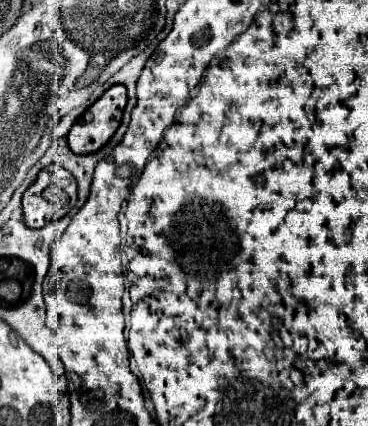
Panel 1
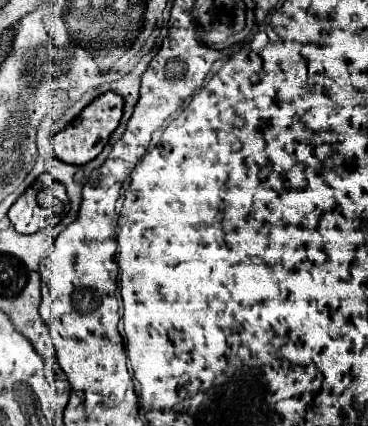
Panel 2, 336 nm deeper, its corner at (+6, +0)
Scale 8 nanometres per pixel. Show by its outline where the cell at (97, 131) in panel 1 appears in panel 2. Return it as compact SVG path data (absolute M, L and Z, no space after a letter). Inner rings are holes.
M112 91L96 97L90 105L86 105L82 109L82 113L72 123L68 123L66 129L58 131L52 137L52 147L54 147L56 157L64 163L74 163L74 165L84 165L84 163L96 159L102 153L104 145L108 143L110 133L118 127L118 121L122 117L122 105L124 105L122 97Z

